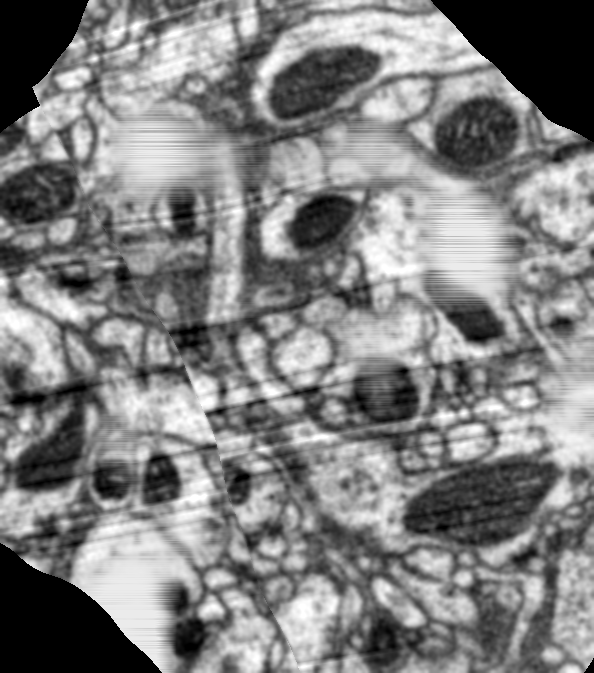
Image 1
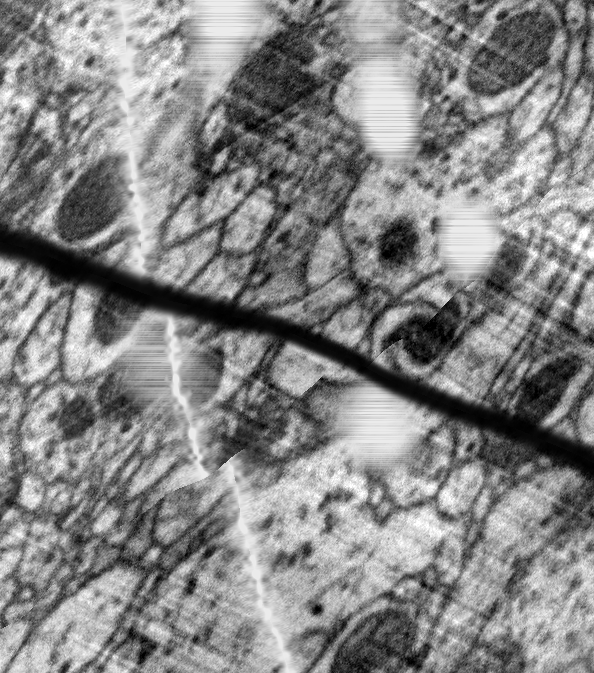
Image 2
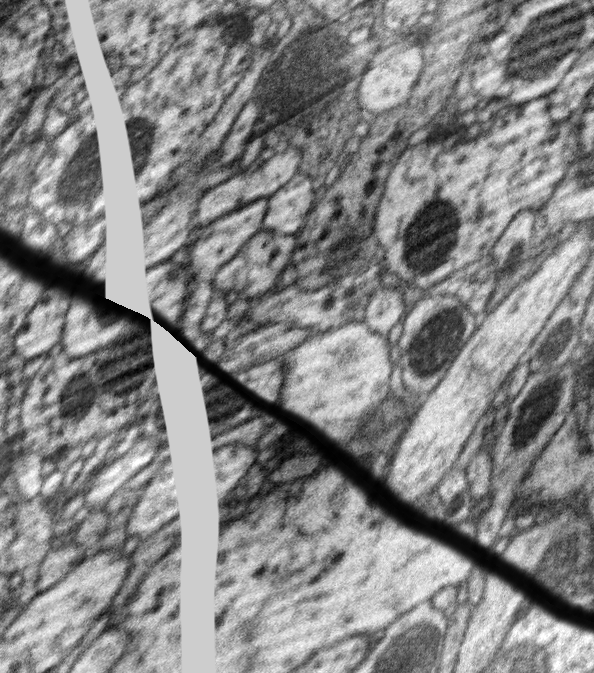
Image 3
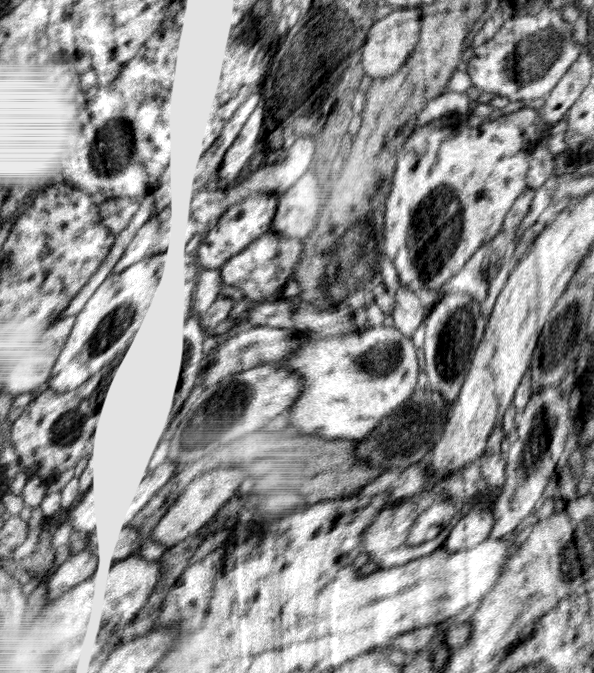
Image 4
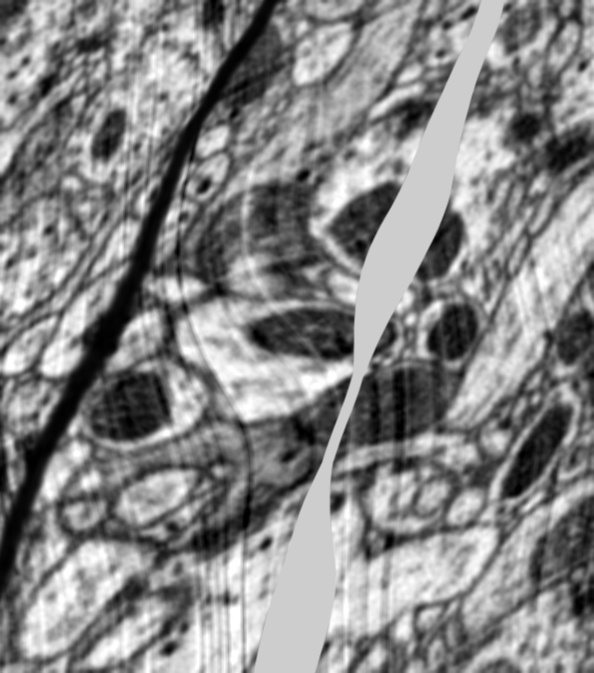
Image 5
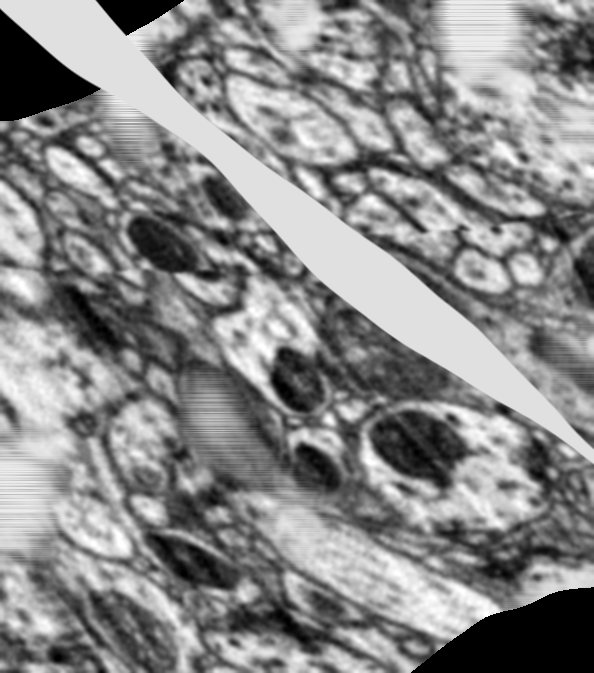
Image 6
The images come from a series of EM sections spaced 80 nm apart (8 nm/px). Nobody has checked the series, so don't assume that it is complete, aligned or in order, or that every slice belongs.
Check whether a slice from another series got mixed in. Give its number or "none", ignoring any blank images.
1

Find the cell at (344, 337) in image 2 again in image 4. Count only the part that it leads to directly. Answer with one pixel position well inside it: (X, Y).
(408, 314)

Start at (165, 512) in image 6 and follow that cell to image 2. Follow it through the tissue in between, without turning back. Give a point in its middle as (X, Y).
(465, 483)

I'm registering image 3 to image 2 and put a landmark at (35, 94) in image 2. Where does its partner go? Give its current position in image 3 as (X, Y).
(37, 66)

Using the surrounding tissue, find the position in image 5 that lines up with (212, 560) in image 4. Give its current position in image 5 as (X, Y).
(188, 549)

